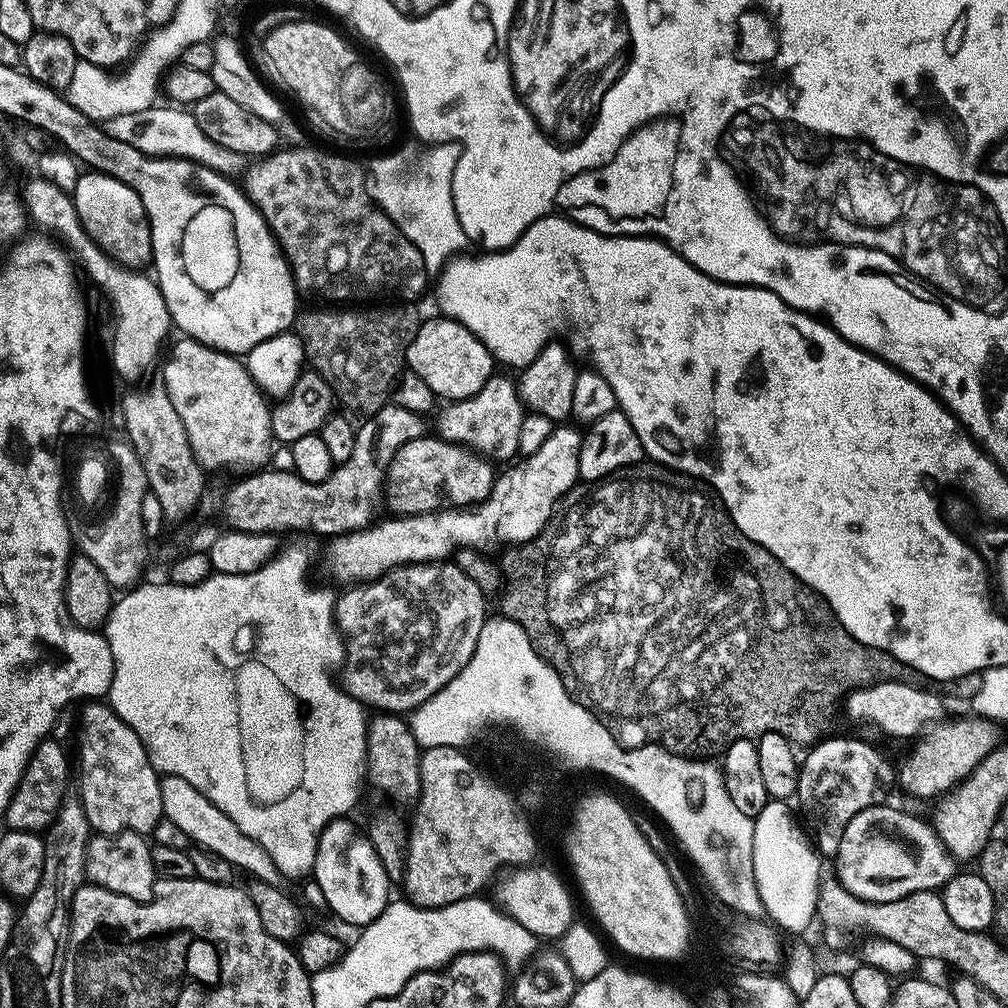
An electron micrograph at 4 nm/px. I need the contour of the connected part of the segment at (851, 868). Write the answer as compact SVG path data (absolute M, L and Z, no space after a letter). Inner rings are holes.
M884 802L854 814L842 830L842 843L834 857L835 877L863 900L894 902L915 892L935 892L958 872L958 861L940 841L935 827L908 812L887 808Z

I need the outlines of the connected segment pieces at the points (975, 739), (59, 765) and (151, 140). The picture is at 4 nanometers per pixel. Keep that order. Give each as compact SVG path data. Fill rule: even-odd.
M983 718L971 719L958 720L950 724L941 723L923 738L915 741L916 749L900 768L902 791L909 792L920 800L928 800L931 796L940 798L971 775L984 761L986 754L990 754L998 743L997 737L994 738L993 725L989 721Z
M46 738L34 750L18 786L12 791L8 808L2 814L2 820L14 832L43 833L52 823L60 804L66 798L68 788L68 756L64 748L53 738Z
M153 106L146 110L138 110L136 116L136 147L146 154L163 154L177 160L193 160L207 168L213 168L219 176L229 178L243 177L250 168L249 157L238 154L238 150L226 150L226 146L218 146L218 142L210 142L198 122L194 122L191 111L180 106L160 108ZM237 176L237 177L236 177Z

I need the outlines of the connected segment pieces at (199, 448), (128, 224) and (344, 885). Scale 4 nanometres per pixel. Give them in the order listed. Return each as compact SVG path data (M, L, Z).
M180 338L164 364L162 379L165 390L170 394L170 402L174 402L174 410L178 410L178 418L182 418L182 426L186 426L190 450L194 450L194 458L201 468L211 470L234 464L264 466L269 463L274 451L270 406L264 402L265 393L261 392L247 367L237 357L217 348L207 348L196 340Z
M91 170L77 175L76 186L70 195L76 204L76 213L90 238L100 249L125 268L143 269L152 264L152 227L148 225L148 215L142 206L142 198L128 184L122 183L118 178L108 176L104 172L93 172Z
M341 818L331 820L322 830L318 850L316 851L316 867L314 869L314 879L324 895L324 904L340 920L345 920L348 924L361 924L367 926L373 924L382 914L382 910L387 908L390 903L388 887L390 881L386 870L382 870L382 862L374 850L374 846L369 842L367 835L360 832L351 824L351 819Z

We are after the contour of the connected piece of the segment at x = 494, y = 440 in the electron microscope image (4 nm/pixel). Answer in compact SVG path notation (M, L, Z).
M493 374L486 386L478 390L478 394L465 400L453 400L445 408L448 409L440 416L440 439L449 440L452 444L462 444L481 456L495 458L497 461L511 461L517 455L518 433L526 409L523 400L520 399L517 381L513 377L511 380L508 376Z

